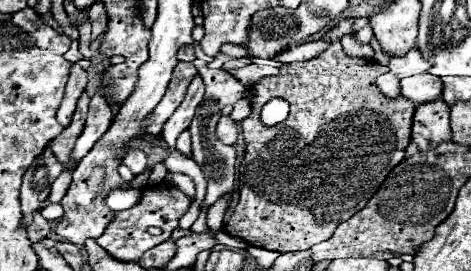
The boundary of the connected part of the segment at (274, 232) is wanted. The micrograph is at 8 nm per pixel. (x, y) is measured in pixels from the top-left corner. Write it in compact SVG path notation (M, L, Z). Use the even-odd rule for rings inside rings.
M342 17L338 25L324 33L322 39L330 45L320 53L320 57L282 65L278 75L262 77L258 83L248 87L252 111L240 121L246 155L240 163L238 205L224 225L228 235L238 237L252 247L276 253L306 251L312 245L326 241L342 221L348 221L354 213L358 213L388 173L404 159L404 149L410 143L410 125L416 103L404 97L384 97L376 87L376 79L388 69L374 61L348 57L344 53L340 39L342 35L352 33L352 29L354 17ZM274 97L282 97L290 103L290 115L286 121L268 127L260 121L260 109Z

